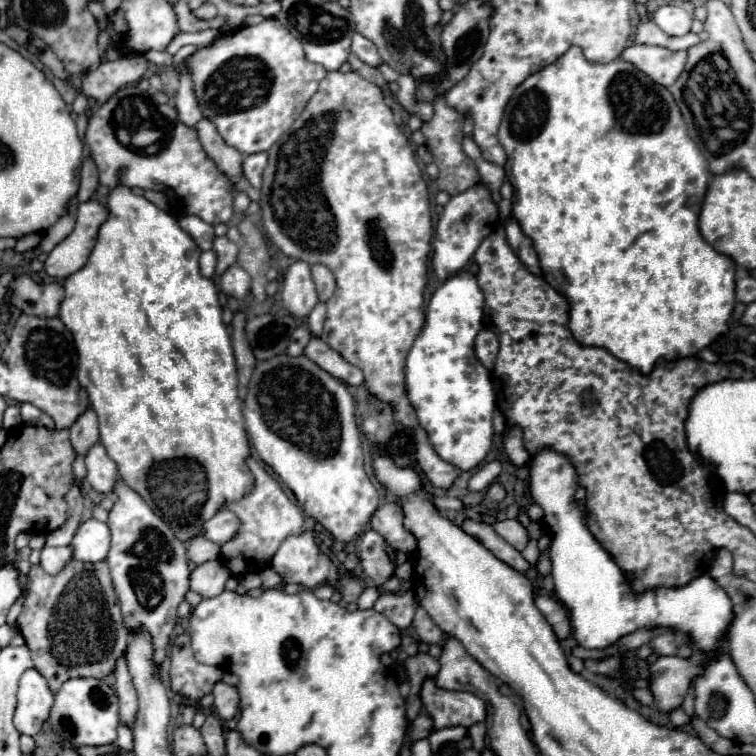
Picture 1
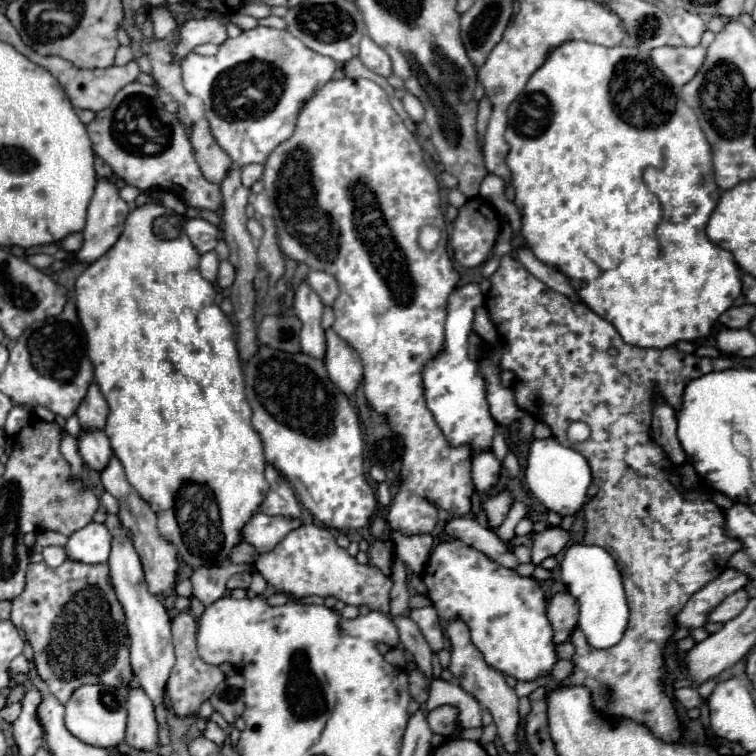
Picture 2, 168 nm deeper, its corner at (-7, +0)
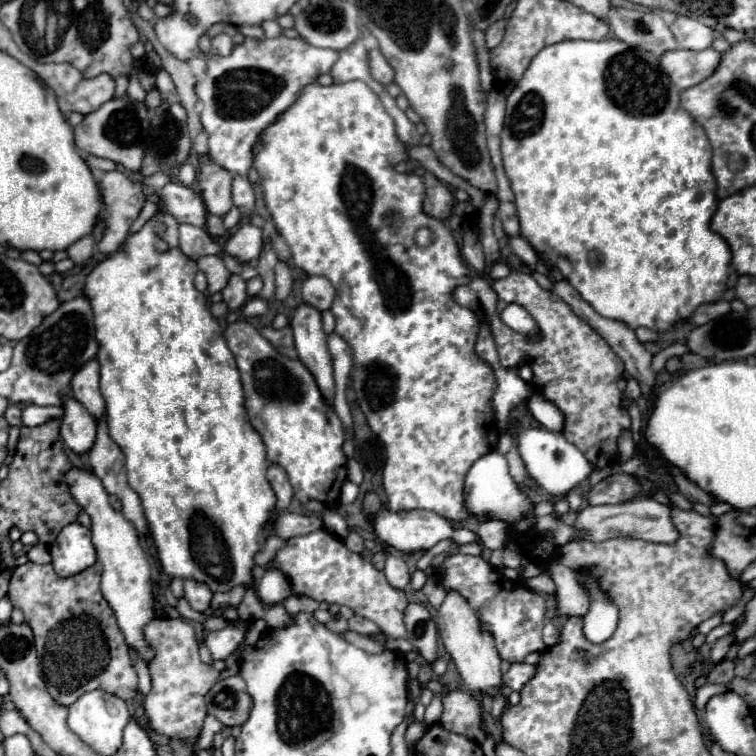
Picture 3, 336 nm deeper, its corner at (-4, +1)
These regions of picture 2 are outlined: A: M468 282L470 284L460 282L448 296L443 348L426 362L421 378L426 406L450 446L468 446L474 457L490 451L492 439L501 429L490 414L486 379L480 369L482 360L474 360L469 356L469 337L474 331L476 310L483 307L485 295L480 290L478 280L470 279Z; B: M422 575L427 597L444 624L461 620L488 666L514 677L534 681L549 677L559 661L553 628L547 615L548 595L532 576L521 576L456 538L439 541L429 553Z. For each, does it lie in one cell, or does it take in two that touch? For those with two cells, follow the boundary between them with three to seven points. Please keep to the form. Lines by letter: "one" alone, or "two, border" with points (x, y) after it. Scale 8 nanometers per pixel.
A: one
B: one

